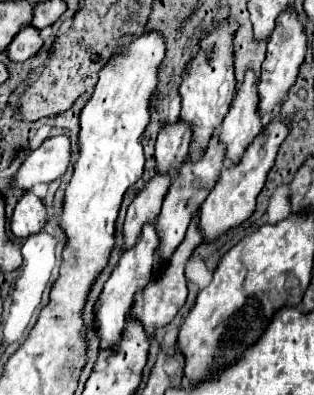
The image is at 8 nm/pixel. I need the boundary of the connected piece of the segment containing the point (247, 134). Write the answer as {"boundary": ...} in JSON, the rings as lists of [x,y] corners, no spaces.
{"boundary":[[[249,68],[245,72],[241,86],[237,86],[229,112],[219,128],[219,136],[227,146],[227,166],[233,166],[239,160],[239,156],[263,128],[257,104],[259,104],[257,76]]]}

